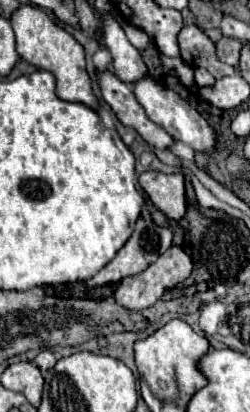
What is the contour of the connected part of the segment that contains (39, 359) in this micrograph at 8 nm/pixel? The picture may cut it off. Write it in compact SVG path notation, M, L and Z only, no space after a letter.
M42 350L42 352L34 358L34 364L36 364L40 370L50 370L50 368L56 364L56 356L52 354L52 350Z

